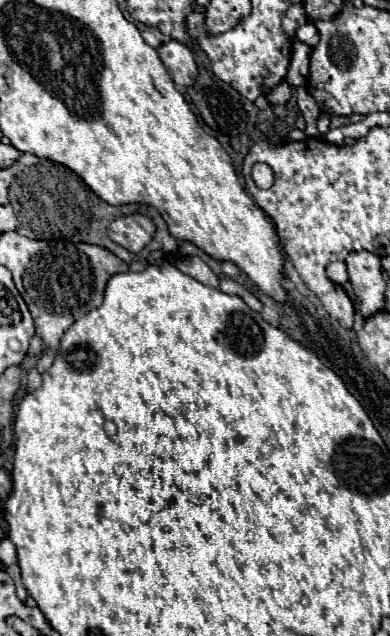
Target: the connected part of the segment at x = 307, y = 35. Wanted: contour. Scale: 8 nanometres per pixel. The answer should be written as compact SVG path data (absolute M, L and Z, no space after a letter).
M305 23L303 27L299 27L295 31L295 39L301 41L301 43L305 43L305 45L309 45L309 47L315 47L317 41L319 41L319 31L315 29L313 23Z

